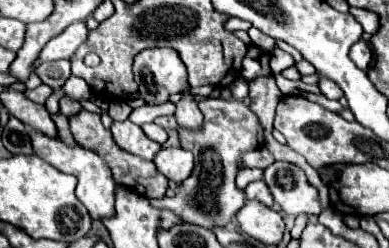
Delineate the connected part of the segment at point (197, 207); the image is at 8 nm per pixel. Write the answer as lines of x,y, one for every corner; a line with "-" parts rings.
235,80
230,90
233,95
231,100
205,98
199,102
199,110
203,112
203,126
199,130
185,130
177,126
181,146
195,154
193,174
179,186
179,192
173,198
151,200
153,206
169,208
183,220
203,228
231,226
235,214
245,204
245,194
235,186
235,176
239,170
237,162
245,150
255,150
265,142
257,116
243,104
243,98
249,94
248,82

